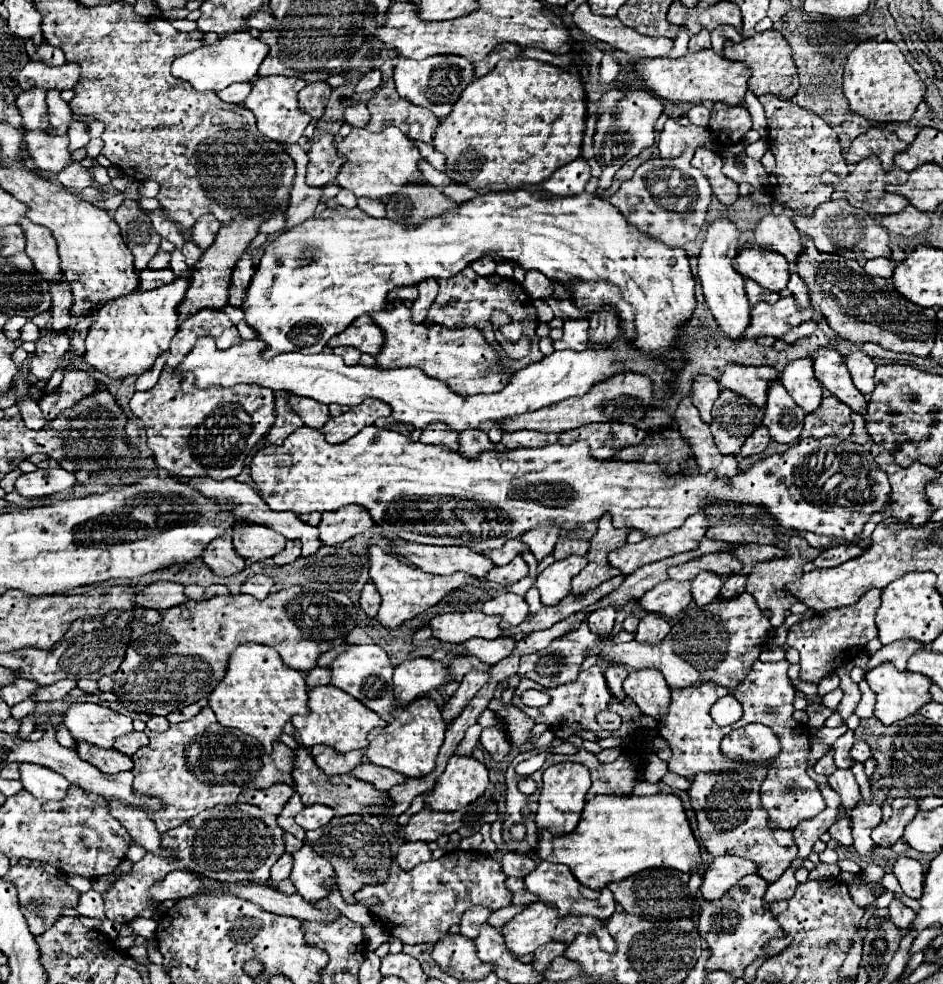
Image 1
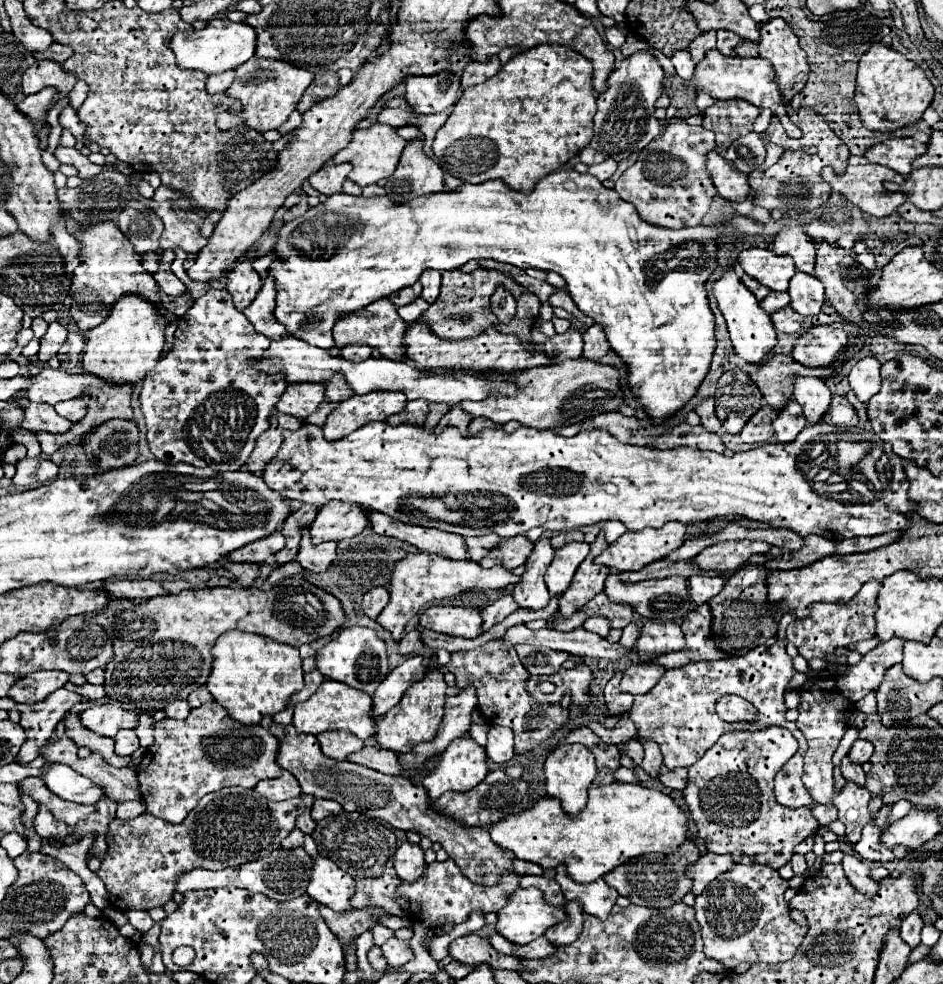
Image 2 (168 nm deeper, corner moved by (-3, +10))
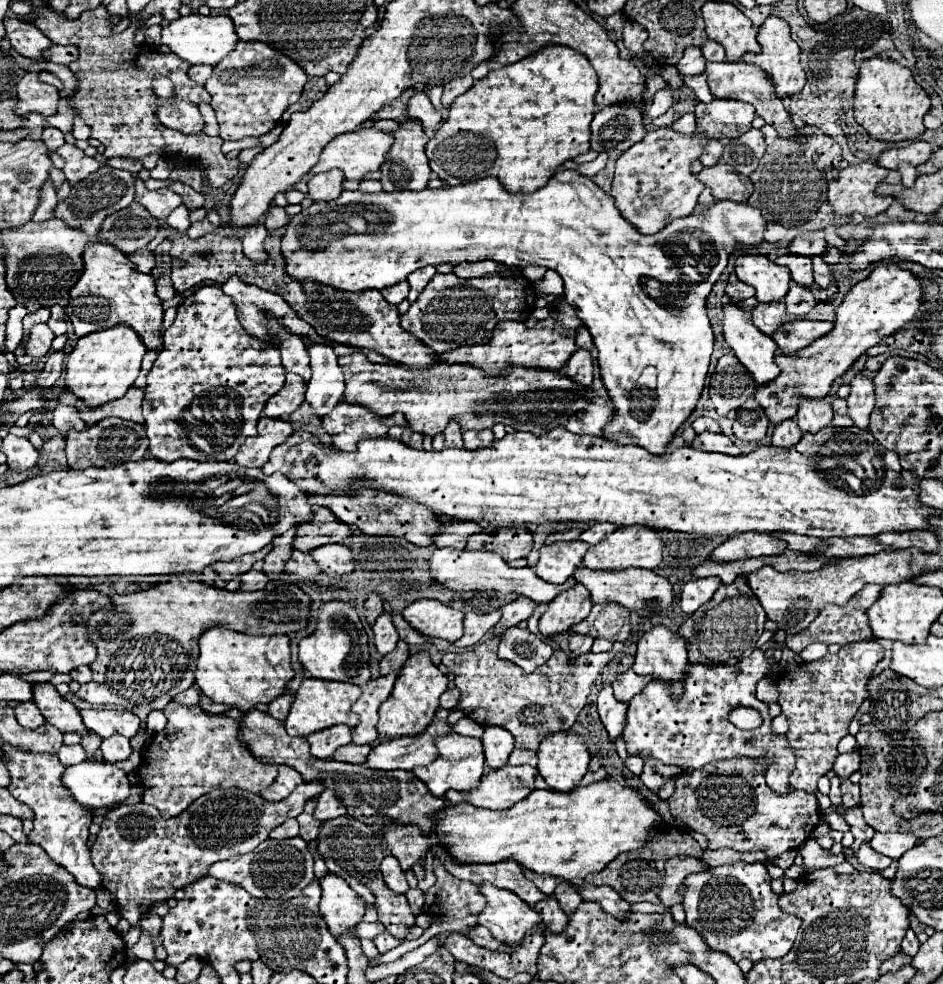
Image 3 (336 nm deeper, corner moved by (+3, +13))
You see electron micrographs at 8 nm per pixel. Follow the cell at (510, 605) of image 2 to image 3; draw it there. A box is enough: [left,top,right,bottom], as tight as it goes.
[455,612,501,648]

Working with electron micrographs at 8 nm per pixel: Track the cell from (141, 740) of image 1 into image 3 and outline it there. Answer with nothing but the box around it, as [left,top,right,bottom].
[101,734,131,764]

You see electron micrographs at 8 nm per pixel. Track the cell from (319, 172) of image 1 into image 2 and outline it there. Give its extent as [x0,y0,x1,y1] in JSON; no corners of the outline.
[309,163,351,195]

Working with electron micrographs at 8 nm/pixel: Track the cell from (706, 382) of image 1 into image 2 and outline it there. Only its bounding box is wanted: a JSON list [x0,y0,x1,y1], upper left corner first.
[695,397,721,433]

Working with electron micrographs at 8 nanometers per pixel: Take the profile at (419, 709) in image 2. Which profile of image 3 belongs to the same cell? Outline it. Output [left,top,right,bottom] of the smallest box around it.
[377,652,449,738]

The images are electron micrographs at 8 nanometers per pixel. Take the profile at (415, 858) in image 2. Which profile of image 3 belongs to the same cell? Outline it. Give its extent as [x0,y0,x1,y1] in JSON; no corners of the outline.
[379,856,409,894]

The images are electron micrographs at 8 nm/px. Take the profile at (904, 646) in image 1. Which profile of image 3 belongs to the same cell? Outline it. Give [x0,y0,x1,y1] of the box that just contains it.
[777,640,883,792]

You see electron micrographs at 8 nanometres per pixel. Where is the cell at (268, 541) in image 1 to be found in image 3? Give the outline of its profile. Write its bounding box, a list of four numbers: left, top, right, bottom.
[211,546,271,574]

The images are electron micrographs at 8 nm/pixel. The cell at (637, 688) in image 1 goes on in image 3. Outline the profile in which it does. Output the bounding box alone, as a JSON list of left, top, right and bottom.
[613,670,653,702]

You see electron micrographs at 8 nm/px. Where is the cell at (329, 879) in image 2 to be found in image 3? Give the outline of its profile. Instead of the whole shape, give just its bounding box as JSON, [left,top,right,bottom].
[319,874,365,936]

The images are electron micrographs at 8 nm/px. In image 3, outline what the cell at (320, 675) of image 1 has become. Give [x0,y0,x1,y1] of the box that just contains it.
[269,692,293,720]

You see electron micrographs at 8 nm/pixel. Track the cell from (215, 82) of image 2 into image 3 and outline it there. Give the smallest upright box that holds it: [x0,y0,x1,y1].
[189,64,213,84]

